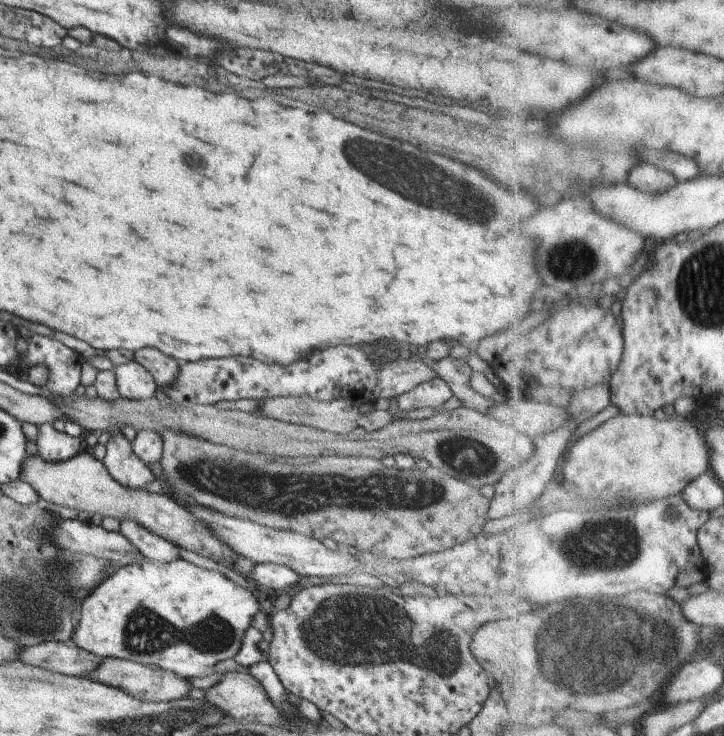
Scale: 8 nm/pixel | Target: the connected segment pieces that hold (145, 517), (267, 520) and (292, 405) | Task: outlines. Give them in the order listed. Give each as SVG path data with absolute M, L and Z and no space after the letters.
M83 449L65 462L45 462L39 454L27 454L19 470L19 480L29 484L35 490L35 494L45 502L77 510L81 516L100 514L103 518L111 517L118 521L129 518L131 522L137 522L153 535L211 560L235 561L239 557L235 552L231 552L229 546L219 542L219 538L215 538L203 522L189 514L185 504L180 500L167 493L158 494L145 489L133 490L119 486L119 482L115 482L109 476L103 462L83 452Z
M165 430L159 434L161 436L161 444L163 444L163 452L161 452L161 472L165 476L165 480L169 482L169 486L173 486L173 490L177 490L183 496L195 498L197 504L209 506L233 518L242 518L255 524L266 526L275 530L291 531L297 534L306 534L313 539L321 540L321 538L329 538L333 540L339 548L351 549L354 552L370 552L385 554L395 561L409 560L410 558L421 557L422 554L438 553L452 546L461 544L470 538L479 535L485 521L487 519L488 495L486 491L480 491L471 487L462 480L453 478L438 468L430 466L422 471L417 467L411 470L387 469L381 464L380 459L372 459L369 457L361 457L354 455L341 455L339 452L331 456L318 456L315 458L307 458L307 456L291 456L281 457L272 454L248 453L247 450L232 449L227 445L216 445L200 438L193 438L191 435L177 434L171 430Z
M271 397L260 399L258 402L258 413L265 418L272 418L293 425L308 426L320 431L327 431L333 435L344 436L352 429L361 428L363 432L375 432L383 428L391 420L402 418L400 411L394 414L391 410L372 410L367 414L359 413L355 406L351 405L348 399L337 399L331 402L315 402L309 397Z

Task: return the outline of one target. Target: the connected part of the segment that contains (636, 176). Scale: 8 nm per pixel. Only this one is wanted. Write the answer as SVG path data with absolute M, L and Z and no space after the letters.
M638 164L629 174L629 184L646 193L667 192L679 184L674 174L652 164Z

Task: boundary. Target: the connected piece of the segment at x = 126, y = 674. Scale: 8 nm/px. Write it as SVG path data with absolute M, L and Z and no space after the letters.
M111 657L102 658L93 672L81 674L81 677L95 680L95 682L102 682L107 686L113 686L113 688L121 688L125 694L129 694L129 696L133 696L137 700L143 700L143 702L174 701L179 703L187 700L187 694L192 688L186 678L173 674L173 672Z

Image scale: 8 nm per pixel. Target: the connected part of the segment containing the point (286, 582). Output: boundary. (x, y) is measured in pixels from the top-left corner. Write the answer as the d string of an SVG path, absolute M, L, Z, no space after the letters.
M257 563L253 565L249 576L261 597L284 590L299 581L297 574L290 568L275 563Z

